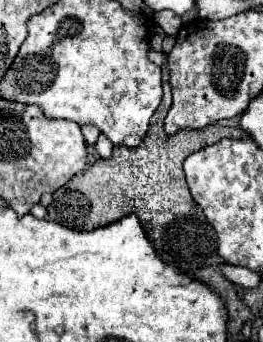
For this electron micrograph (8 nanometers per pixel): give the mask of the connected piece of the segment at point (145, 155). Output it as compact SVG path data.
M162 68L162 102L154 112L140 146L114 146L110 158L100 158L86 172L74 176L66 186L54 192L54 200L48 206L48 218L72 230L94 230L112 224L126 214L136 214L162 260L176 264L194 276L202 266L218 266L226 264L226 260L218 254L214 228L206 222L206 216L188 192L182 162L188 154L202 150L208 142L214 144L222 138L242 138L246 132L242 128L222 128L214 124L202 130L182 130L168 136L162 126L172 102L169 79L169 68Z

